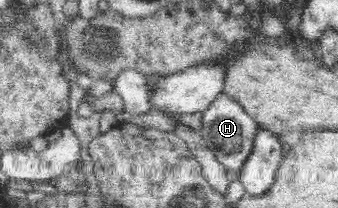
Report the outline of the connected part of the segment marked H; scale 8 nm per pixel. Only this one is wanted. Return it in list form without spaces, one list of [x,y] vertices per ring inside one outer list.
[[[220,92],[203,111],[201,120],[202,127],[199,132],[206,140],[211,152],[216,156],[217,161],[227,168],[229,175],[238,177],[242,164],[253,146],[253,137],[258,124],[238,101],[224,92]]]

